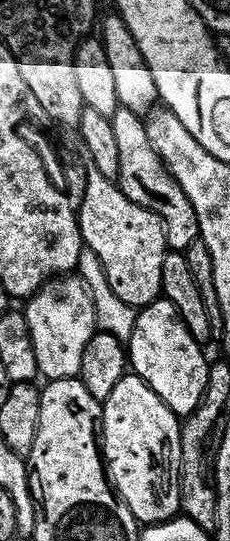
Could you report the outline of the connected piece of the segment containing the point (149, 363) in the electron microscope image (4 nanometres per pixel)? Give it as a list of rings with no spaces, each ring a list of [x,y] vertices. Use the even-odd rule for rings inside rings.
[[[164,296],[155,299],[149,306],[138,309],[135,328],[127,340],[127,362],[132,373],[137,374],[155,391],[178,416],[190,414],[201,402],[203,392],[207,388],[209,362],[203,351],[202,343],[196,342],[191,332],[183,324],[175,304],[171,304]]]

